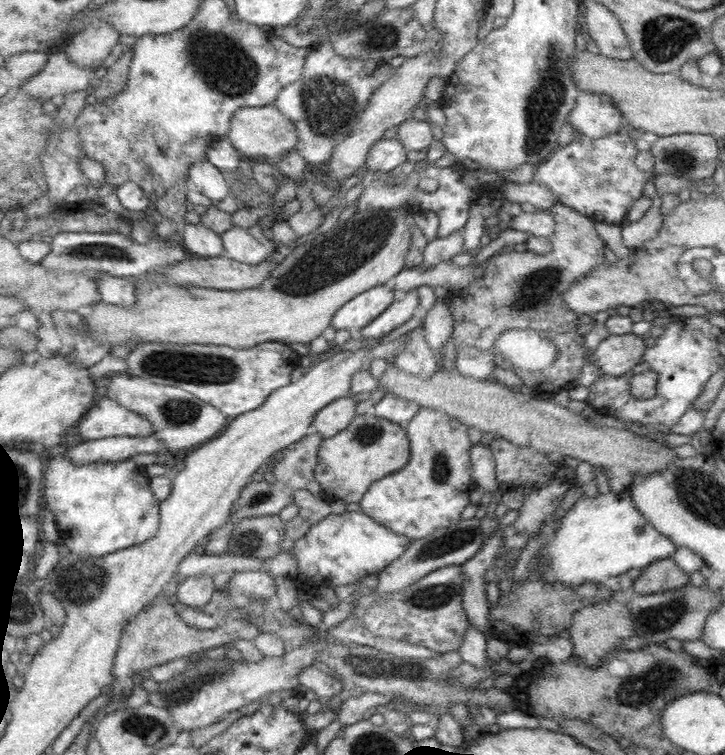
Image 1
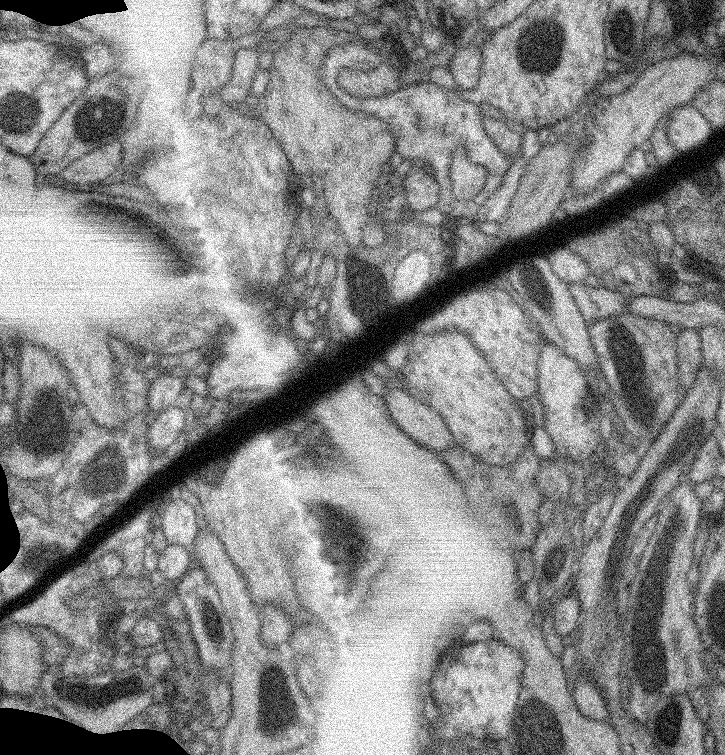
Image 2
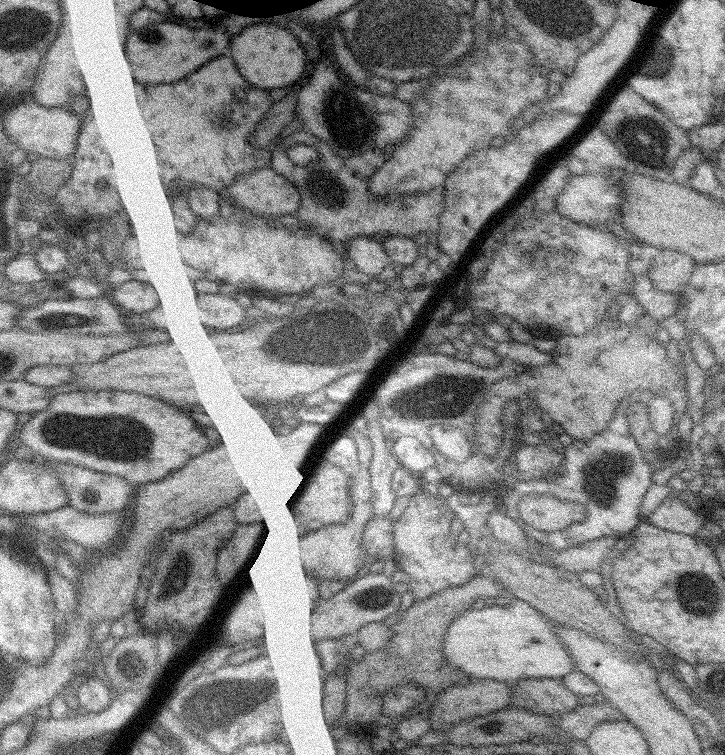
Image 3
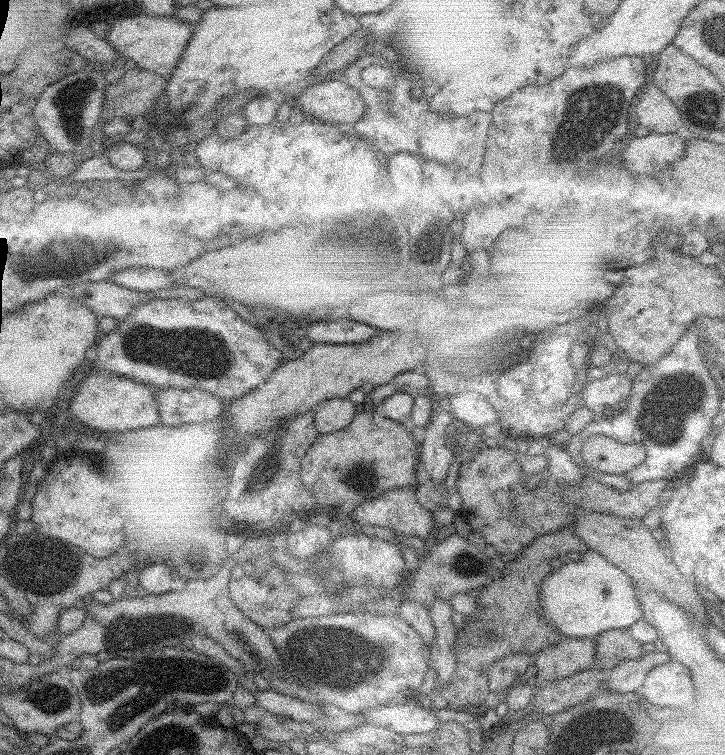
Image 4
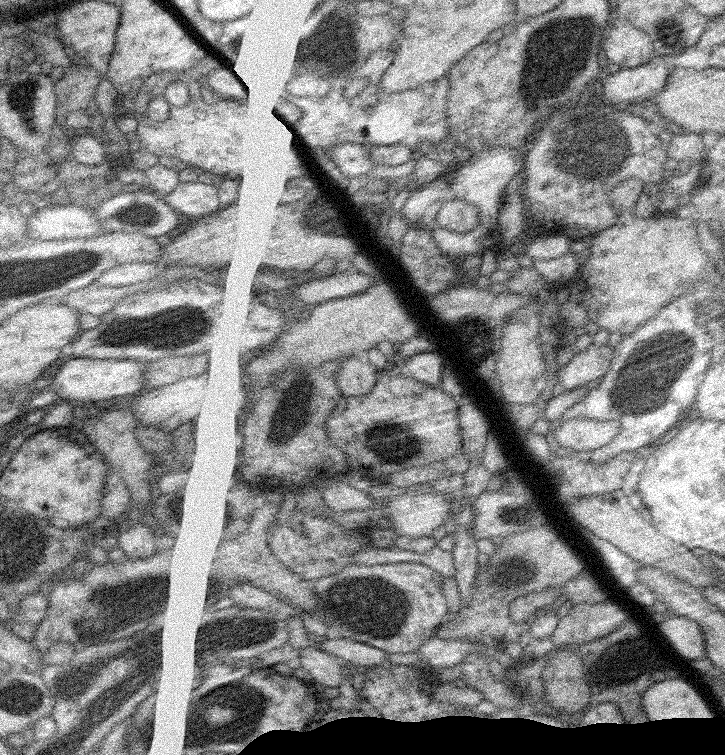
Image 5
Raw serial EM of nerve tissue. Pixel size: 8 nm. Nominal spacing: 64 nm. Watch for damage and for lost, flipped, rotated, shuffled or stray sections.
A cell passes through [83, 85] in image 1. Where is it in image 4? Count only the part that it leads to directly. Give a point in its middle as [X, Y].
[156, 43]

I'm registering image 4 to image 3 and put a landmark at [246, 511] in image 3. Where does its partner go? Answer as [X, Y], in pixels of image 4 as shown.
[320, 421]

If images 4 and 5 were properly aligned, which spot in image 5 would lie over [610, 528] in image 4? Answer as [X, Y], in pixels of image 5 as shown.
[589, 505]

